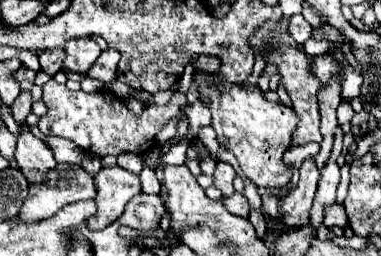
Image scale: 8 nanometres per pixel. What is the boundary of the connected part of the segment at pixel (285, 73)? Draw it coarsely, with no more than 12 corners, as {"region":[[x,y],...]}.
{"region":[[290,18],[264,22],[250,48],[274,64],[300,122],[292,146],[322,142],[312,56]]}

